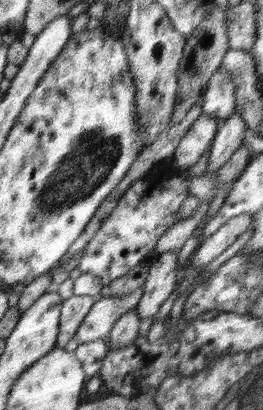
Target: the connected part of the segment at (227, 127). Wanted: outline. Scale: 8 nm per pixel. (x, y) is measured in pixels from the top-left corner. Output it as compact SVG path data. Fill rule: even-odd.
M238 111L221 121L219 132L210 146L211 152L206 174L217 172L220 167L230 160L230 156L244 142L243 138L246 131L247 124Z

